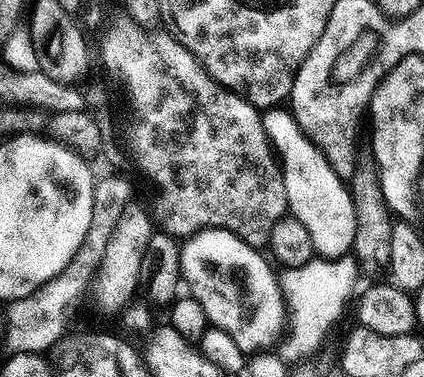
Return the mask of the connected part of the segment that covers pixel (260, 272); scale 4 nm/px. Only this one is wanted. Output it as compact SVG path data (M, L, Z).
M212 228L191 235L189 239L183 240L180 248L180 274L186 287L192 290L189 291L191 298L198 300L202 309L206 309L209 324L230 333L230 338L238 344L238 349L245 353L267 352L272 349L267 347L274 346L279 341L280 334L285 334L286 331L286 308L284 295L280 291L280 280L277 272L272 272L273 264L260 255L263 254L257 248L246 245L246 241L242 241L234 233Z

